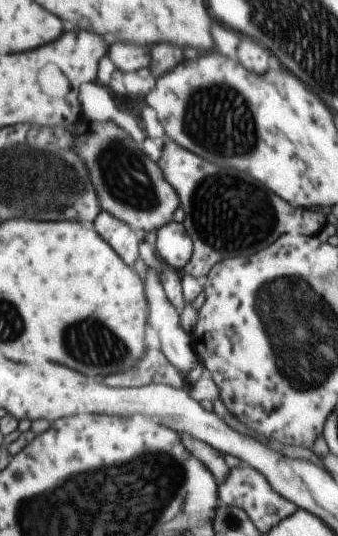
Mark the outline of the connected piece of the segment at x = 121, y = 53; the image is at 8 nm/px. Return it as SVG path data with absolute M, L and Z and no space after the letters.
M114 42L114 50L110 46L108 58L123 73L136 72L140 68L148 68L152 64L152 54L148 46L138 46L130 42Z

